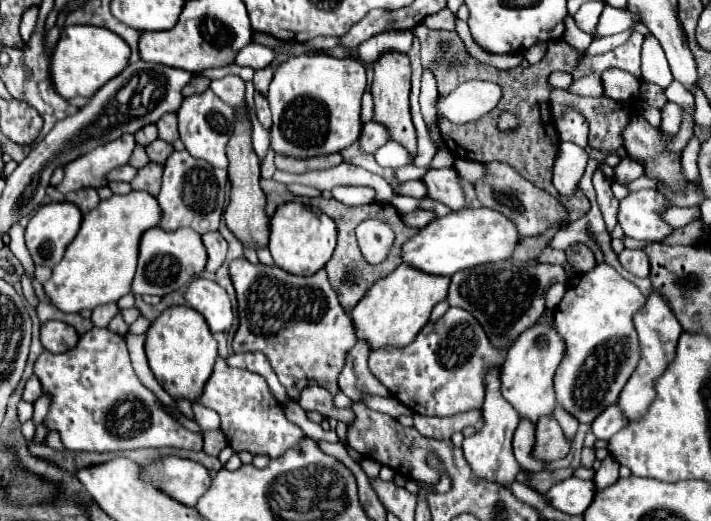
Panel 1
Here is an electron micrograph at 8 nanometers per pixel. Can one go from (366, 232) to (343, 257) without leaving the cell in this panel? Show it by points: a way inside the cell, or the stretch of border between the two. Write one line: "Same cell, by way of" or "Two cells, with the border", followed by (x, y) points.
Two cells, with the border (356, 228), (356, 240), (358, 241), (361, 253), (365, 257), (365, 260), (368, 263), (370, 263), (370, 265), (374, 265)

